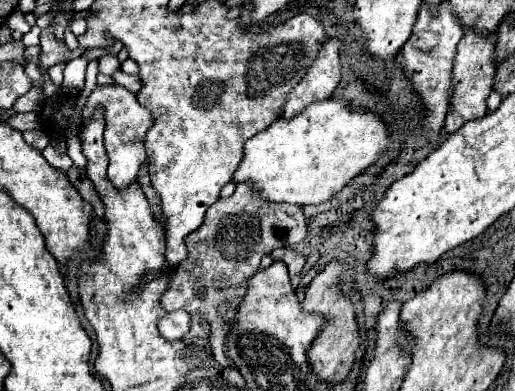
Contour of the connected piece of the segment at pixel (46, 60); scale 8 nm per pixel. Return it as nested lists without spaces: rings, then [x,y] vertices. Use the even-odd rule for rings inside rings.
[[[44,28],[40,34],[40,46],[42,46],[42,64],[44,68],[50,68],[56,62],[68,62],[76,58],[82,50],[68,50],[64,42],[58,42],[52,34],[52,28]]]

